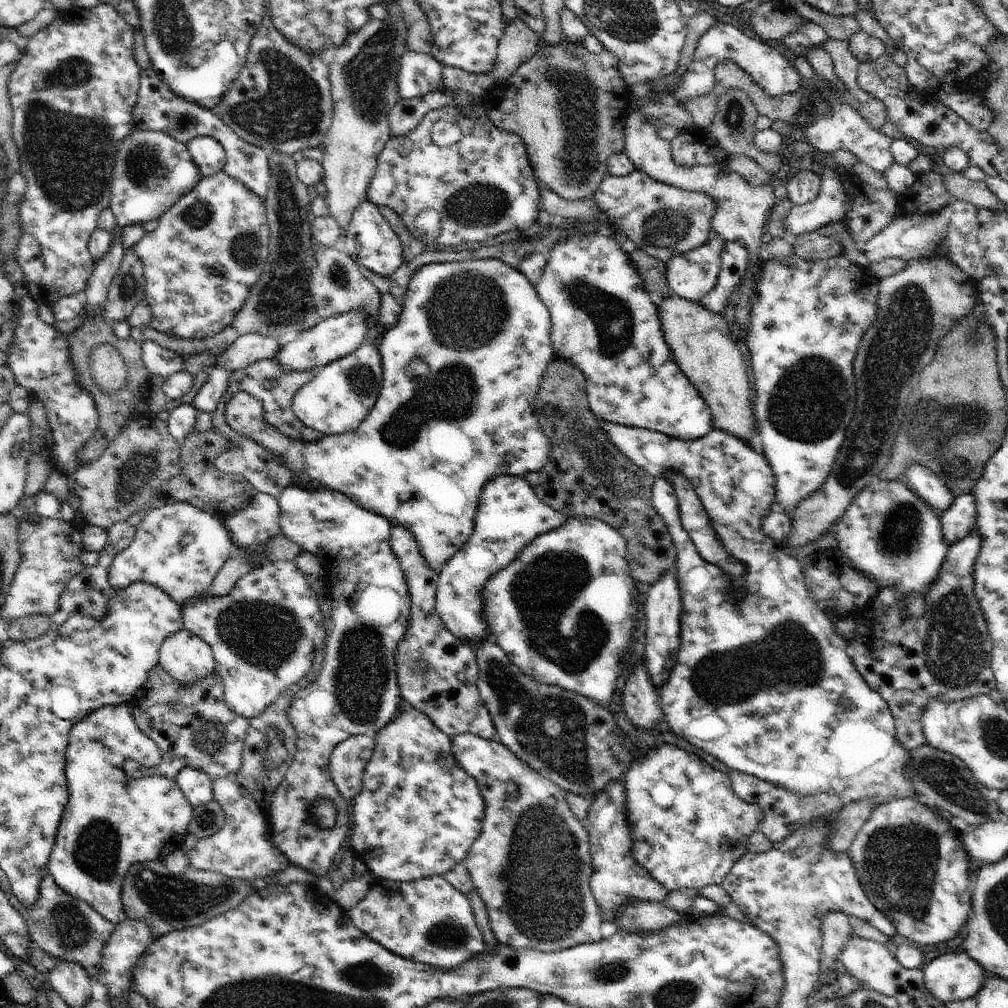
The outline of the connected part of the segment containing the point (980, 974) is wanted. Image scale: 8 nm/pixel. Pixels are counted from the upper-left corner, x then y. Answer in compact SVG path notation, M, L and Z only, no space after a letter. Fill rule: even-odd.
M966 952L947 953L923 965L923 984L932 996L944 1004L973 997L989 975Z

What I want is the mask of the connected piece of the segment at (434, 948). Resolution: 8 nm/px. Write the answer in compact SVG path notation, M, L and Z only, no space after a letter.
M443 876L424 877L411 881L375 879L366 896L348 911L349 924L366 933L374 942L381 944L395 955L419 963L454 971L468 959L485 950L485 940L478 928L468 896L454 888Z

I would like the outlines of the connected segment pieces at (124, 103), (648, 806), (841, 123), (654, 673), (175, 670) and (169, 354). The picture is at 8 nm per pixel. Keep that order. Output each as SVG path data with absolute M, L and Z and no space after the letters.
M112 2L98 4L90 10L76 7L68 12L60 12L55 20L39 31L29 41L22 58L11 74L8 85L10 102L13 110L12 130L13 139L19 150L21 167L19 172L26 177L27 189L20 201L20 218L23 224L23 233L20 237L17 258L18 264L25 274L24 285L30 287L38 301L54 304L57 300L86 290L86 283L95 265L94 257L88 250L89 238L98 228L98 215L109 206L111 195L111 180L114 172L115 156L119 151L119 144L135 128L133 110L139 97L141 86L141 68L134 59L133 28L114 10Z
M660 744L636 757L623 781L635 860L669 891L721 885L732 865L747 853L749 836L757 830L765 815L758 805L747 803L733 791L729 773L714 769L704 759L676 744Z
M829 93L826 102L832 109L832 117L820 116L814 123L807 126L806 140L821 154L836 152L837 149L852 151L871 169L883 174L895 160L892 156L891 144L893 139L884 135L880 129L875 129L868 119L856 112L850 105L838 104L837 94Z
M675 568L668 570L651 586L645 589L645 660L647 673L650 675L651 683L656 690L660 690L667 678L671 675L671 670L676 664L677 652L681 643L681 614L682 599L679 589L678 575Z
M182 628L161 644L158 664L188 690L215 671L216 661L209 644Z
M144 341L141 347L143 361L150 375L159 374L167 377L172 373L185 370L185 360L176 352L162 348L154 341Z

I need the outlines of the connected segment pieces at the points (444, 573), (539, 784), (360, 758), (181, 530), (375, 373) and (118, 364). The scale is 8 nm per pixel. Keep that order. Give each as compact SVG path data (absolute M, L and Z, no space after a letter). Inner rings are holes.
M498 475L482 487L481 499L476 510L475 527L466 545L444 565L438 573L437 591L435 596L435 611L446 625L446 628L456 638L478 641L490 638L487 622L483 619L484 600L481 592L490 577L509 566L521 553L521 550L542 533L554 530L567 523L569 518L552 507L544 504L534 493L532 485L520 475Z
M462 733L453 737L452 740L452 752L455 759L459 762L460 767L477 780L481 795L485 800L485 817L483 818L480 836L471 845L464 862L467 871L470 873L474 890L478 891L478 894L485 902L485 907L489 914L490 930L495 934L497 942L501 946L508 945L515 949L534 949L545 953L553 953L581 945L582 943L597 943L601 941L600 928L602 928L604 918L589 885L590 877L594 874L589 853L589 832L571 811L569 804L565 800L564 790L555 782L548 780L545 776L530 768L527 762L519 759L514 752L496 739L486 740L470 733Z
M352 735L332 751L329 764L331 777L349 803L362 790L362 773L374 747L373 735Z
M186 502L166 505L148 512L142 519L128 548L119 552L111 562L107 574L108 582L116 591L138 581L150 583L162 588L183 607L192 599L197 599L204 594L212 584L213 578L231 556L233 549L234 544L229 530L226 530L221 520Z
M364 341L354 352L320 368L320 372L308 384L305 384L294 397L292 410L303 422L319 430L324 435L339 435L351 432L368 416L370 409L375 405L383 383L383 364L379 347Z
M108 343L93 350L90 366L95 383L108 394L123 389L131 379L124 355Z

